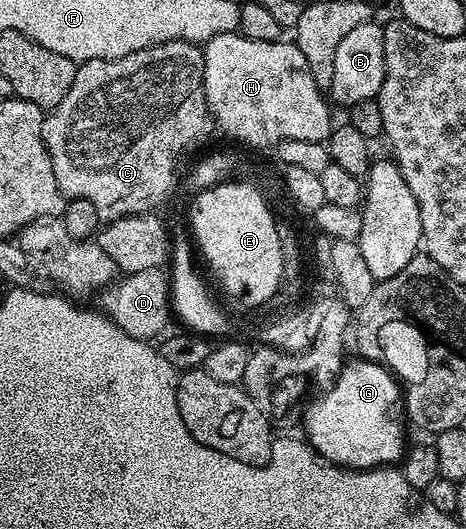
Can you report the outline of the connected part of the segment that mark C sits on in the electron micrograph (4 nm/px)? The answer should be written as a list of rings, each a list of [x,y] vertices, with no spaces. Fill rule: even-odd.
[[[172,40],[171,42],[157,42],[155,46],[146,46],[143,50],[137,50],[132,52],[128,56],[120,56],[119,58],[97,58],[96,60],[88,60],[87,62],[81,63],[78,66],[76,76],[72,80],[72,88],[68,88],[68,96],[64,96],[64,100],[60,100],[60,104],[56,104],[54,110],[49,111],[42,119],[42,139],[44,144],[48,148],[50,153],[50,159],[52,160],[52,172],[56,172],[56,184],[62,189],[63,195],[67,199],[72,198],[83,198],[84,200],[92,200],[92,204],[96,204],[96,212],[98,213],[99,219],[103,223],[114,222],[117,218],[123,218],[124,216],[132,216],[133,214],[148,214],[157,211],[158,205],[165,200],[170,194],[170,189],[174,186],[174,177],[178,174],[178,162],[177,158],[181,154],[190,154],[193,150],[198,150],[206,141],[210,138],[210,133],[215,133],[216,123],[214,117],[210,114],[210,109],[206,103],[206,93],[204,92],[204,56],[202,55],[202,46],[197,41],[189,40]]]

